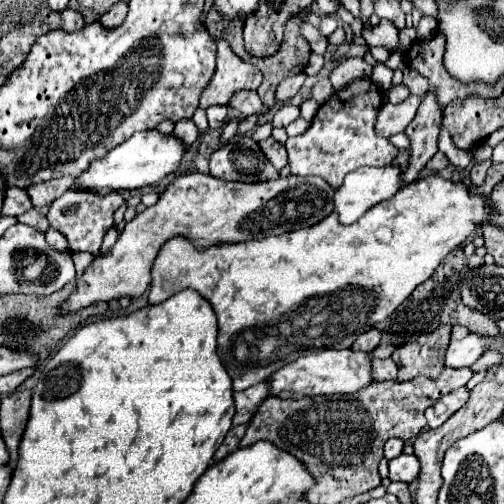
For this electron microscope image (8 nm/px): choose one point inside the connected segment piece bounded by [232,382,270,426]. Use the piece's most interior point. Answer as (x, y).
(246, 402)

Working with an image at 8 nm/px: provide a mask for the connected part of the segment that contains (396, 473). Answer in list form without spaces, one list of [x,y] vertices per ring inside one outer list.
[[[400,454],[388,462],[388,478],[392,482],[412,482],[420,472],[418,458],[414,454]]]

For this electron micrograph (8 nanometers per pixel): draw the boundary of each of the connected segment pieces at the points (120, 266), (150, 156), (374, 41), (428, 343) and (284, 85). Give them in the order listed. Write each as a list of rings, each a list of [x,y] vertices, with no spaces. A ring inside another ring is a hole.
[[[186,174],[178,176],[160,196],[158,204],[146,208],[140,212],[132,222],[124,226],[124,230],[118,236],[118,242],[104,254],[96,256],[84,270],[84,274],[76,282],[76,290],[68,296],[64,304],[60,304],[60,314],[72,314],[80,312],[96,302],[110,302],[120,300],[124,296],[136,298],[146,292],[150,286],[150,270],[154,264],[154,258],[158,256],[162,244],[170,238],[184,236],[194,242],[196,248],[204,250],[212,244],[236,244],[236,242],[248,242],[248,240],[262,240],[266,236],[278,236],[282,232],[292,232],[300,228],[310,228],[324,220],[332,208],[334,208],[334,190],[320,180],[318,176],[288,176],[288,178],[276,178],[262,184],[244,184],[244,182],[224,182],[214,176],[206,174]]]
[[[158,130],[136,132],[128,142],[122,142],[118,148],[112,148],[100,160],[92,160],[90,168],[82,172],[74,186],[76,190],[88,190],[94,194],[108,194],[116,190],[136,190],[142,186],[154,186],[160,180],[176,172],[180,160],[184,158],[184,144],[174,136],[164,136]]]
[[[380,20],[380,26],[372,28],[370,32],[364,32],[362,36],[368,42],[368,46],[384,46],[390,52],[398,52],[398,30],[388,20]]]
[[[444,324],[436,332],[418,336],[416,340],[396,348],[392,354],[392,360],[396,360],[400,368],[396,380],[404,382],[416,376],[440,376],[440,372],[444,370],[444,352],[450,342],[450,328],[452,326]]]
[[[300,72],[300,74],[294,74],[294,76],[288,76],[286,80],[280,82],[278,86],[278,92],[276,92],[276,102],[282,104],[282,102],[288,102],[294,98],[294,94],[300,90],[302,82],[306,80],[306,74]]]

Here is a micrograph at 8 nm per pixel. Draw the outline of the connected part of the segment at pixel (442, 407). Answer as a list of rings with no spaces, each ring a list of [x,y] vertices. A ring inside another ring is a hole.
[[[458,388],[456,392],[450,392],[446,396],[442,396],[440,400],[436,400],[428,410],[426,410],[426,420],[428,420],[428,428],[438,428],[442,426],[456,410],[462,408],[462,404],[468,400],[468,390],[466,388]]]

